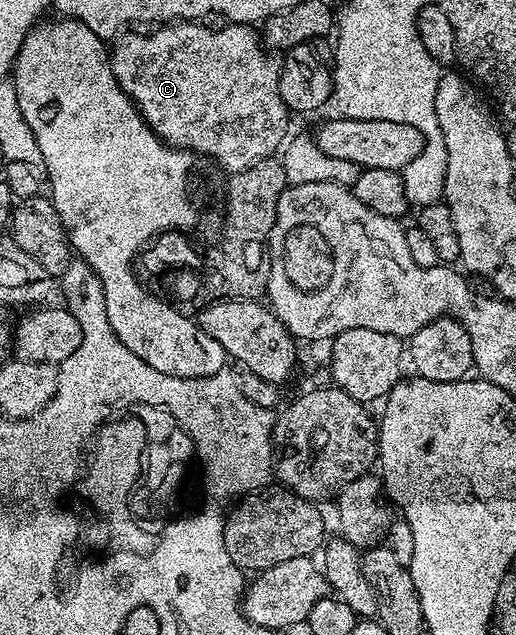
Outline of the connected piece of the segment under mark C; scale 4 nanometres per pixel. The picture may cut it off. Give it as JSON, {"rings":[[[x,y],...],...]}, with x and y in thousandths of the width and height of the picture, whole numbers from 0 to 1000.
{"rings":[[[324,35],[285,49],[291,50],[285,57],[238,55],[219,71],[213,102],[233,135],[281,186],[283,197],[320,227],[384,241],[421,258],[432,272],[452,274],[529,247],[548,231],[566,178],[543,145],[547,102],[541,90],[512,74],[502,46],[483,38],[399,43],[407,41],[391,35]]]}

